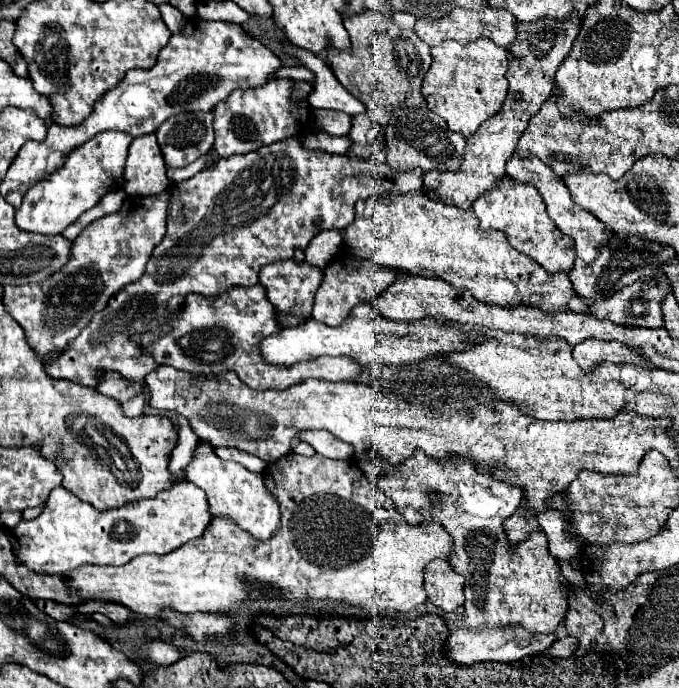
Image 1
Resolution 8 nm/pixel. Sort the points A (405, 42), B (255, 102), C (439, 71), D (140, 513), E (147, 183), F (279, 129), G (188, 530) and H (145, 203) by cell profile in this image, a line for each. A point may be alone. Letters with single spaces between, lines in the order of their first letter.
A
B F
C
D G
E
H

